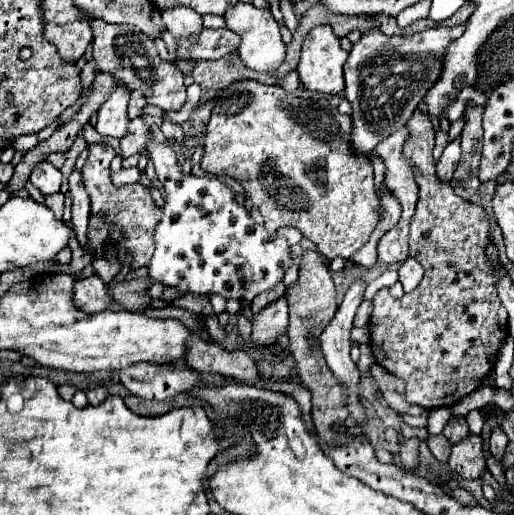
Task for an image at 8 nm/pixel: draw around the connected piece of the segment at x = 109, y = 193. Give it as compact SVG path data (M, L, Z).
M90 144L88 158L82 168L82 178L86 192L92 200L92 216L88 228L90 250L98 250L108 244L124 244L132 254L132 270L148 266L150 256L154 252L154 228L162 216L162 208L158 208L150 196L150 190L142 184L130 184L126 188L116 188L110 184L110 162L116 156L114 148L108 144Z

